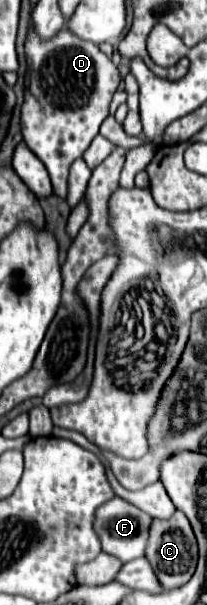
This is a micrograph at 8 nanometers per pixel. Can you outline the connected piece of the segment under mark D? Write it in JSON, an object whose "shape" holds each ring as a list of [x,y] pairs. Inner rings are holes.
{"shape":[[[32,19],[28,25],[24,53],[26,53],[26,89],[24,89],[24,103],[20,109],[22,135],[28,147],[34,151],[34,155],[46,165],[50,179],[52,179],[54,193],[58,197],[66,197],[68,195],[68,169],[74,159],[82,157],[90,141],[98,135],[102,121],[110,115],[108,109],[120,85],[120,71],[112,63],[112,59],[98,49],[96,43],[76,37],[68,29],[62,29],[62,33],[56,33],[50,39],[42,39],[34,31]]]}

